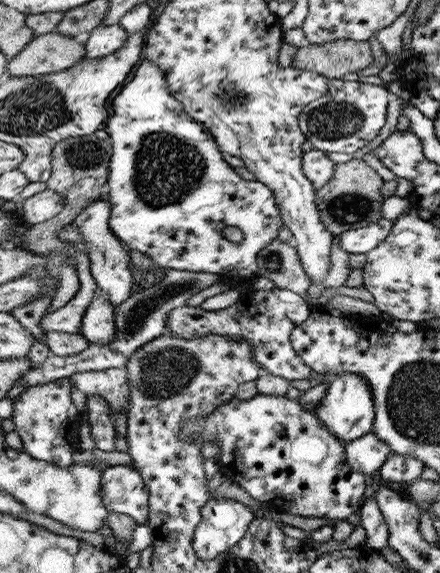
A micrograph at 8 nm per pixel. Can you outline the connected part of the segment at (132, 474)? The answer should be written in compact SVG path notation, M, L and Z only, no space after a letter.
M110 466L104 472L105 504L108 509L130 515L139 524L149 520L149 491L134 466Z

